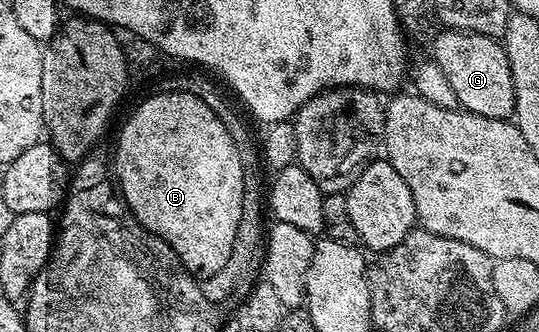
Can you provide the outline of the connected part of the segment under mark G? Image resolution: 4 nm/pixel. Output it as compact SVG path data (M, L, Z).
M456 29L436 32L433 60L445 73L460 106L468 113L506 121L515 116L515 88L507 51L496 38L462 33Z

